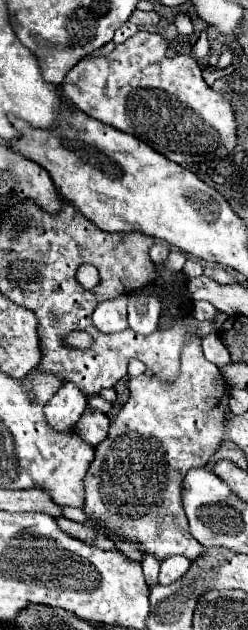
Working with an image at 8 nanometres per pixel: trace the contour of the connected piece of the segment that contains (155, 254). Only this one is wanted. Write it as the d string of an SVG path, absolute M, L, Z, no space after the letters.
M156 242L152 248L150 248L150 258L154 264L162 264L166 258L168 258L168 252L170 252L170 246L166 242Z

